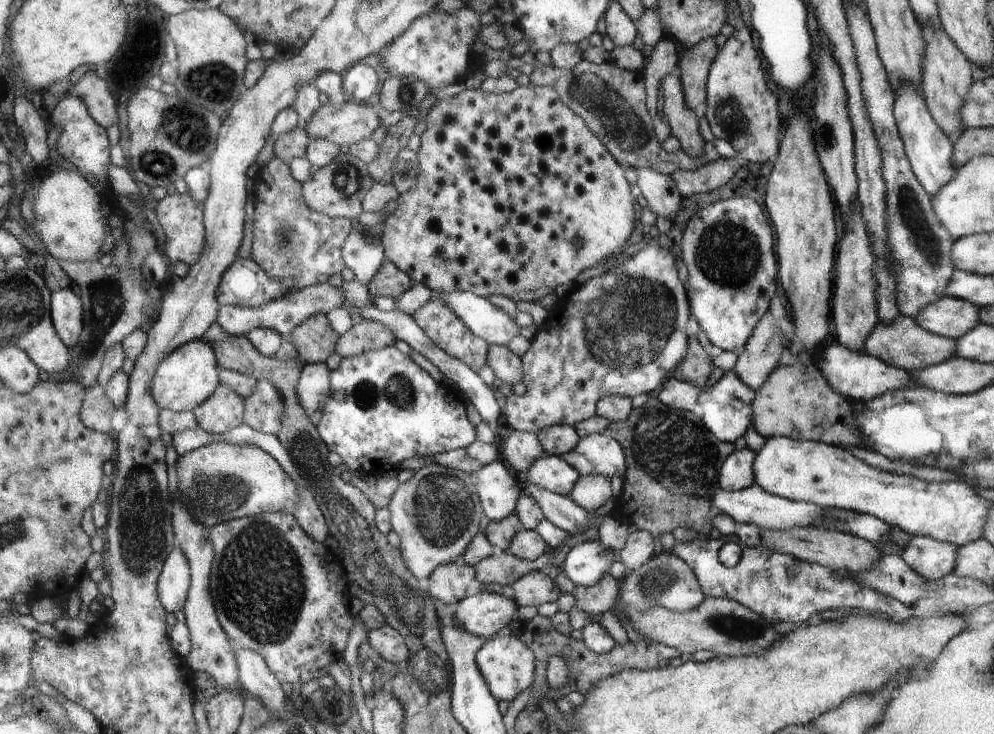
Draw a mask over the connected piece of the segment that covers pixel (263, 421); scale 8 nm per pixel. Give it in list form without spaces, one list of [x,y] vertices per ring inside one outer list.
[[[259,380],[254,392],[245,398],[245,424],[260,432],[270,432],[277,435],[284,422],[284,400],[280,392],[268,380]]]

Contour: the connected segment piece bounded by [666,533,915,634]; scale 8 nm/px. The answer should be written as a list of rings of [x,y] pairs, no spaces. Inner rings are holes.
[[[735,533],[721,535],[718,539],[701,536],[690,541],[677,541],[666,552],[685,560],[686,564],[690,565],[706,597],[724,597],[738,601],[746,608],[753,609],[758,616],[766,617],[766,620],[772,622],[782,634],[806,624],[812,613],[818,614],[824,610],[840,612],[844,608],[856,608],[866,610],[870,615],[876,614],[897,622],[906,622],[915,616],[914,606],[884,596],[874,588],[862,586],[862,582],[854,578],[854,573],[836,571],[810,560],[798,560],[788,552],[776,552],[774,548],[761,545],[747,546]],[[729,542],[735,542],[741,548],[738,563],[730,568],[718,559],[720,548]]]

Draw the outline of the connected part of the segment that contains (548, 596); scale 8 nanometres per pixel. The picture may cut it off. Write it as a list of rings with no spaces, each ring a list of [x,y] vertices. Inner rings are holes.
[[[545,570],[532,571],[519,578],[511,586],[514,590],[513,600],[518,606],[538,608],[545,602],[556,601],[560,595],[556,582],[548,576]]]

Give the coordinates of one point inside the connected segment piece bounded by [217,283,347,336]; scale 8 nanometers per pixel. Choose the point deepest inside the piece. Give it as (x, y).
(282, 315)

